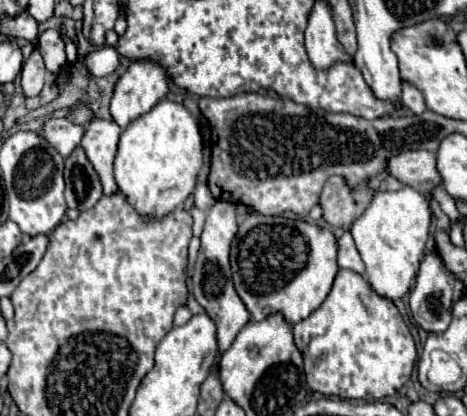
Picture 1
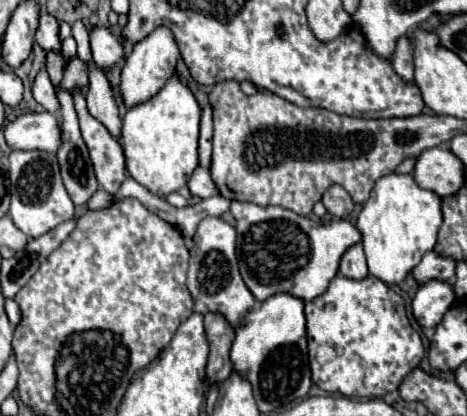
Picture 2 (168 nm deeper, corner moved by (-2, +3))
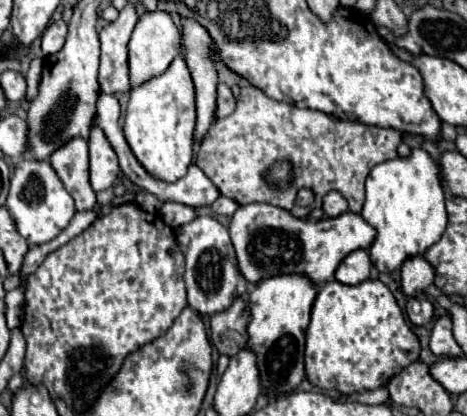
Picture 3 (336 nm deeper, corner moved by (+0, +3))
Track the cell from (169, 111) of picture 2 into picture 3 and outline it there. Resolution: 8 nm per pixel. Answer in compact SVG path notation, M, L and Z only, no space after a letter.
M175 57L165 73L131 89L125 111L125 137L139 163L163 181L177 181L187 173L193 155L195 87L183 57Z

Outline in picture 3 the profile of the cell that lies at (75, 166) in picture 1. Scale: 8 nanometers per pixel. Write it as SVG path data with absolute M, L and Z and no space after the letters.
M77 137L69 141L69 145L63 145L57 153L53 153L49 163L75 199L77 211L87 211L97 205L95 191L89 183L89 153L85 139Z

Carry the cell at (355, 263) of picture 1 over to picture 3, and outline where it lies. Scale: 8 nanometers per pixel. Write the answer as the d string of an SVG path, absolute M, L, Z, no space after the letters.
M357 249L349 253L337 267L335 279L343 285L359 285L369 279L371 271L371 259L365 249Z

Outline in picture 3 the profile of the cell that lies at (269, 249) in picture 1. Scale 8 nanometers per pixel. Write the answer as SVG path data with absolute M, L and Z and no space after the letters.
M265 203L241 205L231 217L231 241L237 251L237 261L243 277L249 283L261 281L261 277L273 277L281 273L305 273L317 285L333 277L337 265L355 249L369 249L377 237L377 231L357 213L345 211L335 219L297 219L283 209Z

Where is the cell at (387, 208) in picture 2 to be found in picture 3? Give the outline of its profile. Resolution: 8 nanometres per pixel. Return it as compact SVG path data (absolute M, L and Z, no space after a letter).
M411 149L409 157L395 157L391 161L379 163L371 169L367 183L365 183L365 205L363 205L363 219L377 229L377 239L369 247L369 257L373 265L381 273L391 273L403 265L405 259L423 255L433 243L439 241L441 233L447 227L447 211L445 211L445 189L443 189L443 175L437 161L425 149Z

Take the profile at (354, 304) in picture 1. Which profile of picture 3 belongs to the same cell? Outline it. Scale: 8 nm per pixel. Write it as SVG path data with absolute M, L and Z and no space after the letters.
M329 281L319 289L313 303L311 323L307 329L305 347L305 373L311 385L321 389L335 389L341 395L349 395L363 389L377 389L389 383L391 377L401 373L405 367L419 359L419 339L409 329L393 293L381 281L363 281L359 285L343 285L339 281Z

